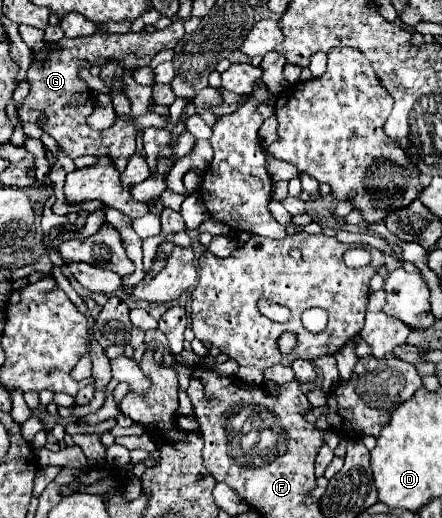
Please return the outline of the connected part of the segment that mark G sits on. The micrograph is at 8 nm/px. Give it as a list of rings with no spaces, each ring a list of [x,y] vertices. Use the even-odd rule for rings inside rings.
[[[174,21],[168,29],[164,31],[140,31],[140,33],[126,33],[126,35],[108,35],[108,33],[98,33],[98,35],[92,35],[92,37],[76,37],[76,39],[70,39],[70,37],[62,37],[58,43],[46,43],[38,53],[32,55],[32,63],[30,63],[30,69],[26,73],[26,81],[30,83],[30,93],[24,97],[24,101],[18,103],[18,115],[24,123],[36,123],[40,117],[46,119],[46,123],[42,125],[42,131],[46,131],[48,135],[52,135],[56,139],[56,143],[62,147],[62,151],[70,157],[70,159],[76,159],[76,157],[82,157],[82,155],[108,155],[108,157],[132,157],[134,151],[136,151],[136,129],[134,129],[134,119],[148,113],[150,111],[150,97],[152,93],[150,91],[132,91],[132,87],[128,87],[126,91],[126,97],[130,99],[130,105],[132,105],[132,117],[130,121],[118,117],[114,127],[112,129],[106,129],[106,131],[94,131],[88,123],[86,123],[86,117],[94,111],[94,95],[90,91],[90,87],[80,79],[78,71],[80,69],[90,69],[90,67],[104,67],[108,61],[118,61],[120,67],[128,69],[128,71],[134,71],[134,69],[140,69],[140,67],[146,67],[150,65],[152,57],[162,51],[162,49],[174,49],[176,43],[184,37],[184,21]]]

